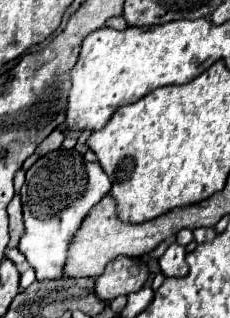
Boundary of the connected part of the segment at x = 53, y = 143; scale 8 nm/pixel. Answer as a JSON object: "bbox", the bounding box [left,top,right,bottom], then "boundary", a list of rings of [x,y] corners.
{"bbox":[23,130,65,170],"boundary":[[[55,130],[55,132],[51,132],[51,134],[49,134],[49,136],[43,140],[43,144],[39,144],[39,148],[35,150],[35,154],[33,154],[31,158],[27,158],[27,160],[25,160],[23,170],[27,170],[27,168],[29,168],[29,166],[31,166],[35,160],[39,160],[41,156],[45,156],[47,152],[61,148],[63,140],[65,140],[65,132],[63,132],[63,130]]]}

